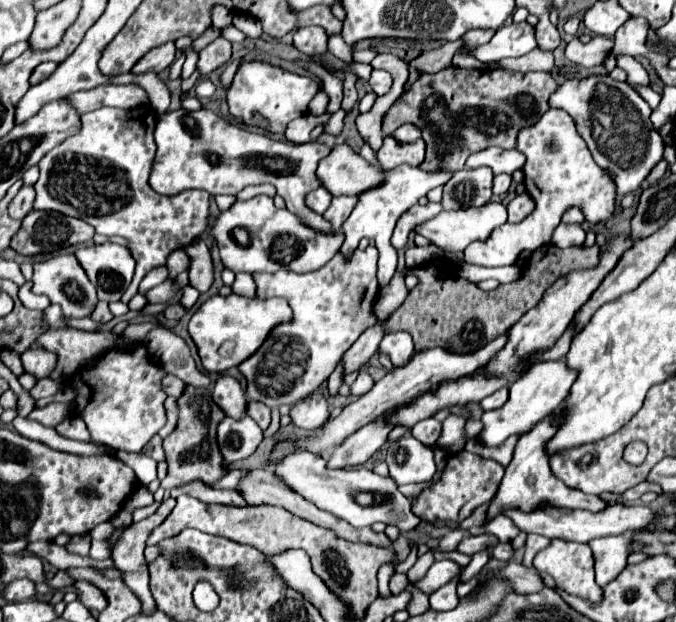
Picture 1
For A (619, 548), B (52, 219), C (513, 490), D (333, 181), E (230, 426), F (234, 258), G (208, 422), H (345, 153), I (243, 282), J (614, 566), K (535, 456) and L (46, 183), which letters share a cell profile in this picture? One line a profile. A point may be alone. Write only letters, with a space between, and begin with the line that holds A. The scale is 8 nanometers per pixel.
A J
B
C K
D H
E
F
G
I
L

